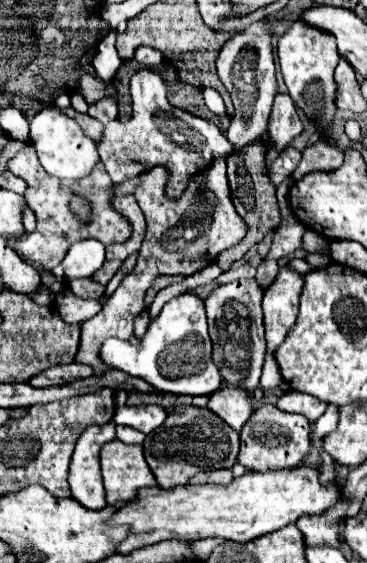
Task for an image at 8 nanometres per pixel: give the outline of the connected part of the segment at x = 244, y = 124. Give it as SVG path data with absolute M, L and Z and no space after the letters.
M258 20L252 22L246 30L234 32L232 38L222 46L216 58L216 72L234 102L234 118L226 132L226 138L234 148L242 148L244 144L252 144L254 140L266 142L266 122L268 112L272 108L274 96L278 94L276 82L276 66L274 66L274 50L272 36L274 26L280 26L282 20Z

